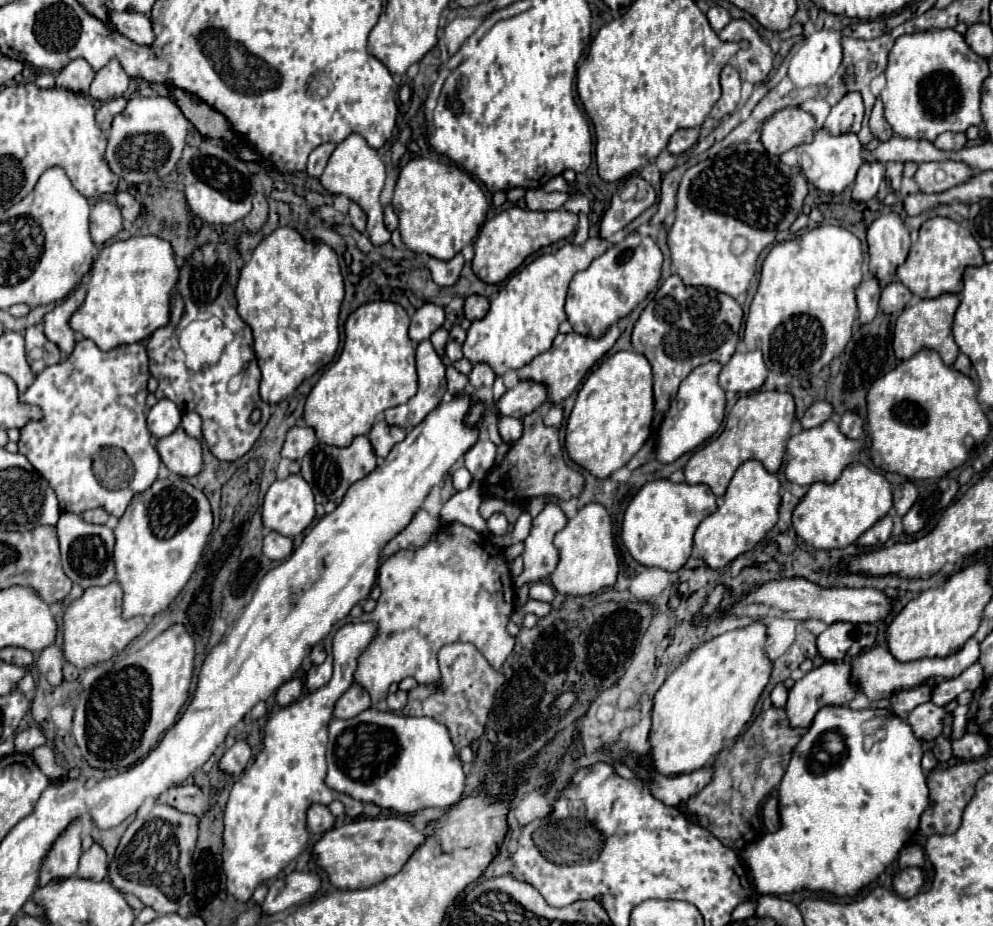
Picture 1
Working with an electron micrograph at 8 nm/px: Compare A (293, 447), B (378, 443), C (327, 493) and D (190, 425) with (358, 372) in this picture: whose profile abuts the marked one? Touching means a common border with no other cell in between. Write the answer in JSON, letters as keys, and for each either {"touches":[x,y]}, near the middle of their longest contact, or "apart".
{"A":{"touches":[312,429]},"B":{"touches":[373,425]},"C":{"touches":[342,446]},"D":"apart"}

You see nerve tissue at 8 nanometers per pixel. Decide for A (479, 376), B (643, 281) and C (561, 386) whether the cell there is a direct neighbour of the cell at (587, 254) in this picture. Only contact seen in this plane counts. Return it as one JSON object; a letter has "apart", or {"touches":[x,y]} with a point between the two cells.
{"A":{"touches":[488,365]},"B":{"touches":[575,273]},"C":{"touches":[540,353]}}

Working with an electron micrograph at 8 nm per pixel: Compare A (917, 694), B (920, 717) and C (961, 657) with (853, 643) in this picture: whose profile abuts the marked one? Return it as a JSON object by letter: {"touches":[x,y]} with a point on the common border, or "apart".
{"A":"apart","B":"apart","C":{"touches":[863,651]}}

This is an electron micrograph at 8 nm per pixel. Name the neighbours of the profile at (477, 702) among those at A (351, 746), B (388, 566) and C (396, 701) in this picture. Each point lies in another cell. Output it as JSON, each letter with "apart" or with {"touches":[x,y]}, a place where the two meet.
{"A":{"touches":[436,721]},"B":{"touches":[453,643]},"C":{"touches":[406,703]}}

